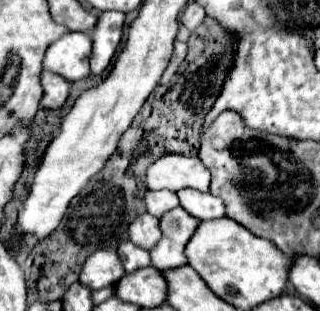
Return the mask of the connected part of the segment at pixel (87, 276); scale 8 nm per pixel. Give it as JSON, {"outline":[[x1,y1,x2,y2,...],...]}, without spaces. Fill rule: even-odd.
{"outline":[[93,251,83,263,79,283,83,283,83,287,103,289,119,281,123,275,125,269,121,265,117,251]]}

